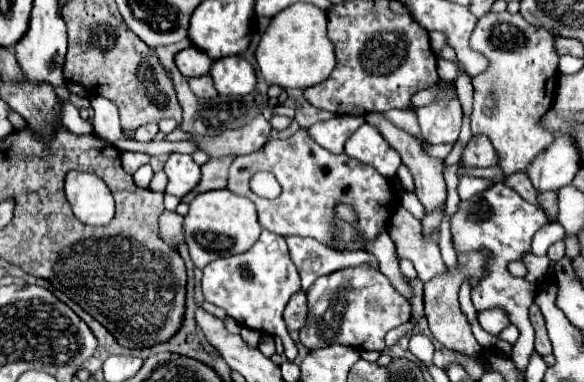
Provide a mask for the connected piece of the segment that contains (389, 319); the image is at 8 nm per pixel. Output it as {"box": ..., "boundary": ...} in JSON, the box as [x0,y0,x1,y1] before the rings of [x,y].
{"box":[300,264,410,350],"boundary":[[[364,264],[322,276],[312,284],[306,296],[308,322],[300,330],[300,340],[310,350],[332,344],[344,344],[360,350],[382,350],[386,332],[410,320],[408,300],[400,292],[394,292],[394,286],[384,274],[374,272]]]}

